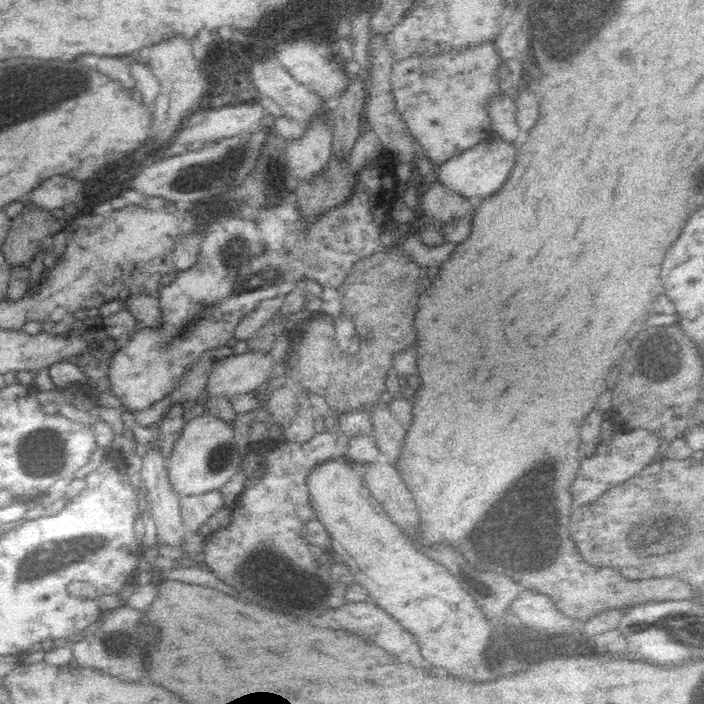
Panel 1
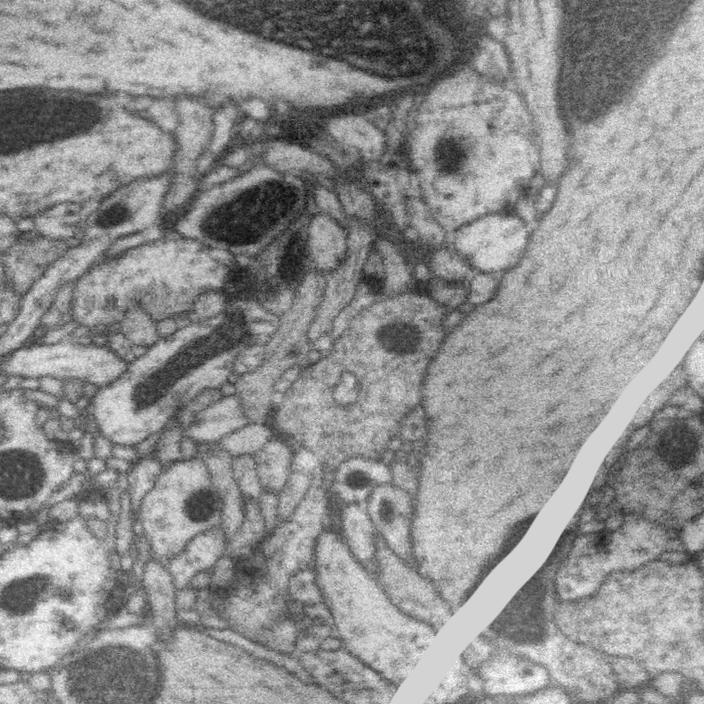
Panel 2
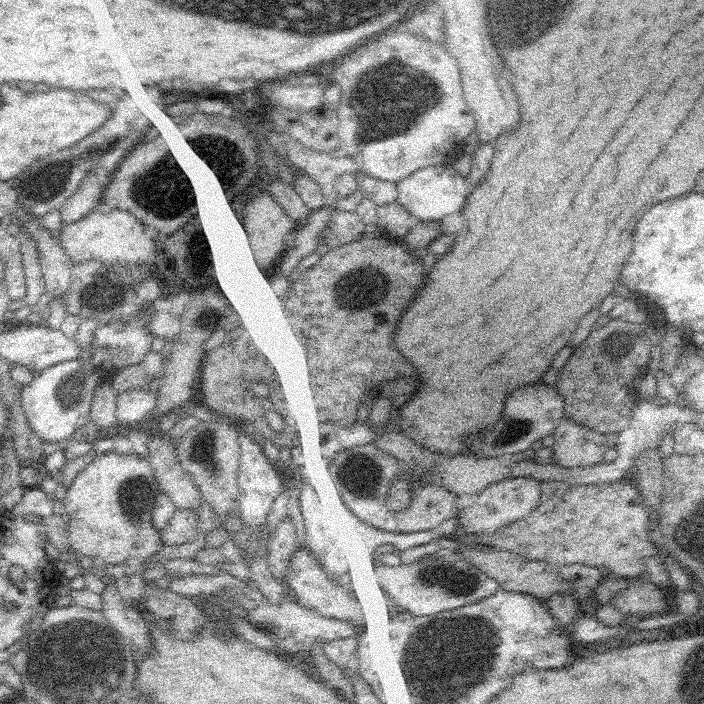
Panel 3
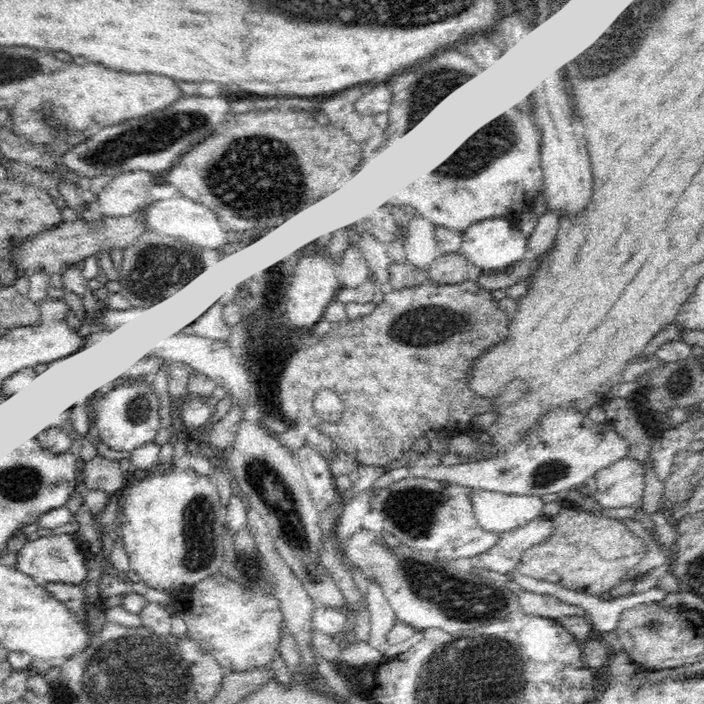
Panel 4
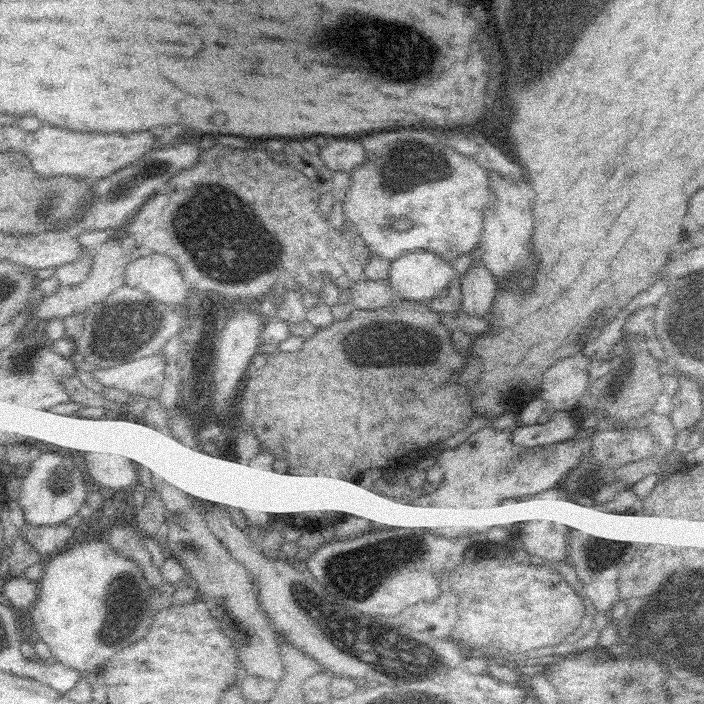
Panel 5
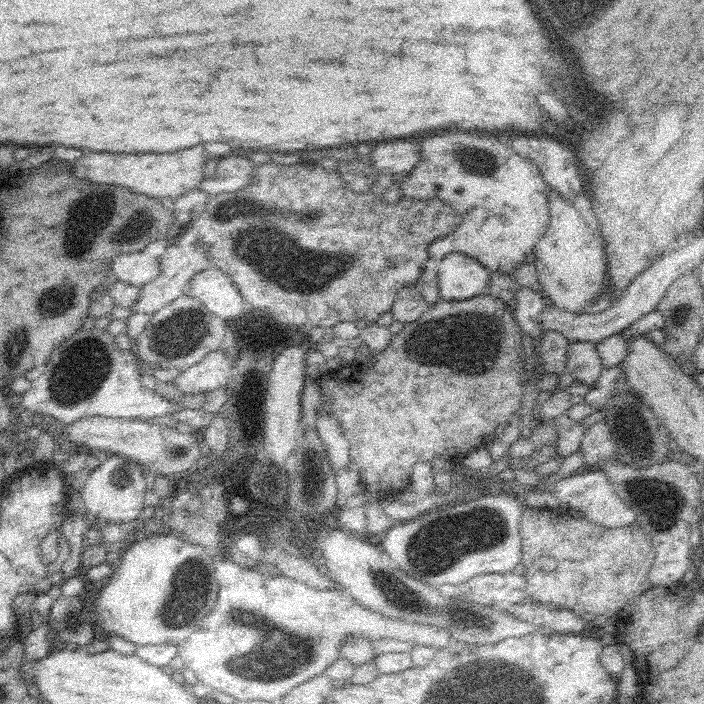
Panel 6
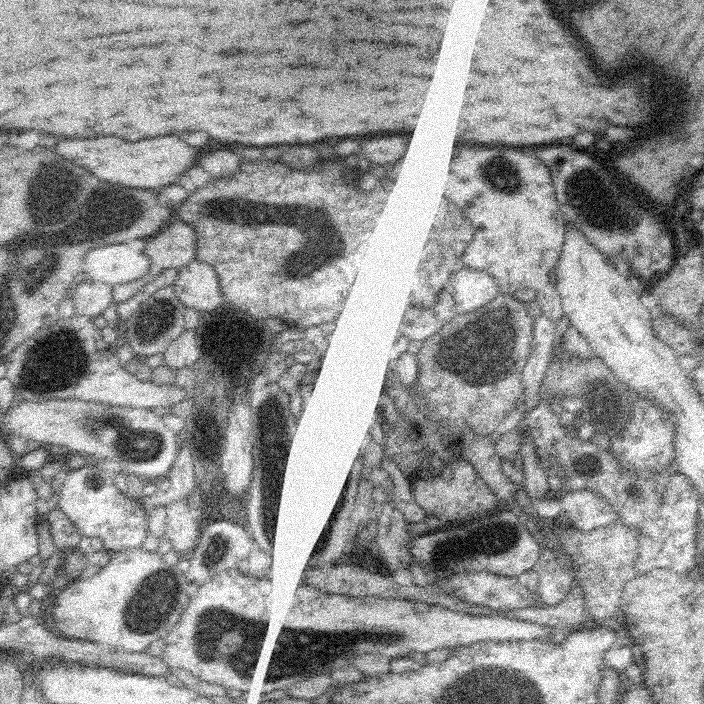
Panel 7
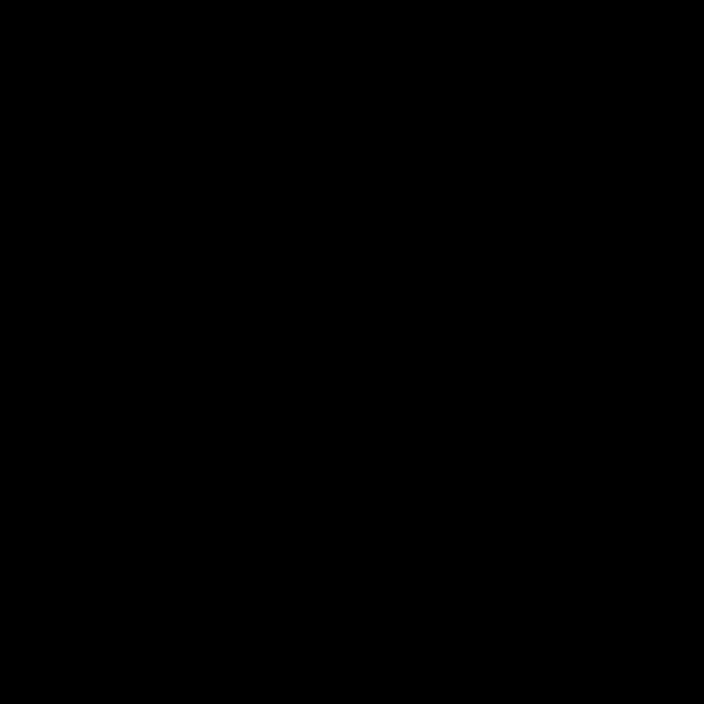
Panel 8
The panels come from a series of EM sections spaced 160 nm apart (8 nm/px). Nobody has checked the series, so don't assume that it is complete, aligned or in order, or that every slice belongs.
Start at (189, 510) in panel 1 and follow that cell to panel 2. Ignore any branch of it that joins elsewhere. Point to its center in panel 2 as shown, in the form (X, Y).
(207, 548)

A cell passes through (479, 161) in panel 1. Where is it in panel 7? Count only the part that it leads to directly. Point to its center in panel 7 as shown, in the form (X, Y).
(473, 289)

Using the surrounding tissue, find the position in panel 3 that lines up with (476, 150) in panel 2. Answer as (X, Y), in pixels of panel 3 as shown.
(402, 97)

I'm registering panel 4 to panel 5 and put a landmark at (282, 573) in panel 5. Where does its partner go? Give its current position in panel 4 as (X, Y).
(353, 510)

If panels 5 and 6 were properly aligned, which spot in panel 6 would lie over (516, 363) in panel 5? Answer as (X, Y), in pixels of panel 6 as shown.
(565, 346)

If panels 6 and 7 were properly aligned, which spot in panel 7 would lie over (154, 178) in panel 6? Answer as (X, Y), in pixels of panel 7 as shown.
(113, 174)

